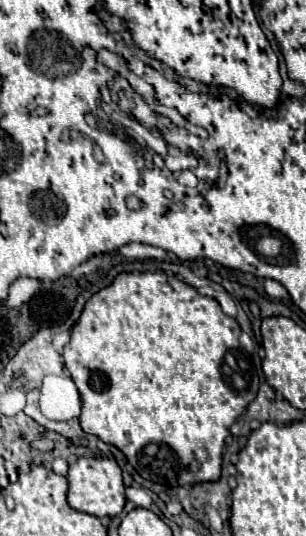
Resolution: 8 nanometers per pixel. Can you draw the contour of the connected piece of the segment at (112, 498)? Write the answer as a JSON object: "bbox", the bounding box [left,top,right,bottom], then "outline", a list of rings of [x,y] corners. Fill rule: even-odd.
{"bbox":[68,458,124,518],"outline":[[[78,458],[74,462],[70,462],[68,468],[68,504],[78,510],[78,512],[86,512],[98,518],[104,516],[118,516],[124,510],[124,484],[122,484],[122,472],[120,466],[116,464],[116,460],[110,458]]]}

